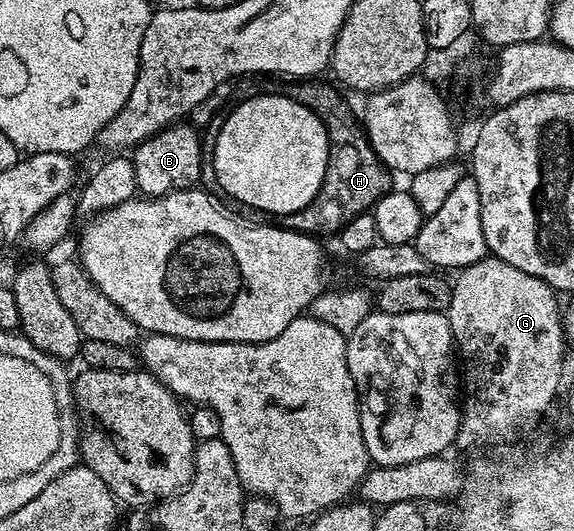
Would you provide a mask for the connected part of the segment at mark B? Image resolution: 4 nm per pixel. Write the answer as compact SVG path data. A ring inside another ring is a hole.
M175 123L161 129L156 135L152 135L147 141L142 141L133 150L132 160L136 171L136 183L138 193L146 197L163 197L165 193L175 193L181 189L193 189L202 180L202 141L199 130L189 123Z

